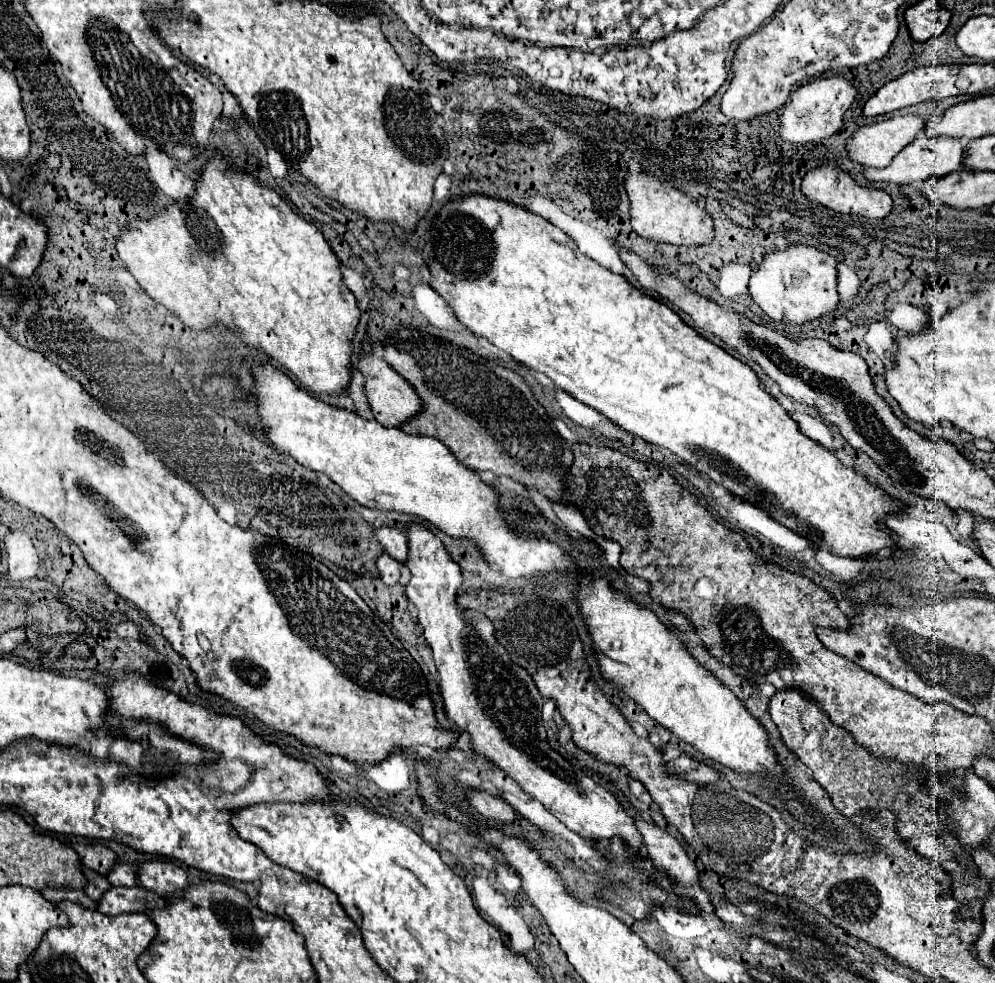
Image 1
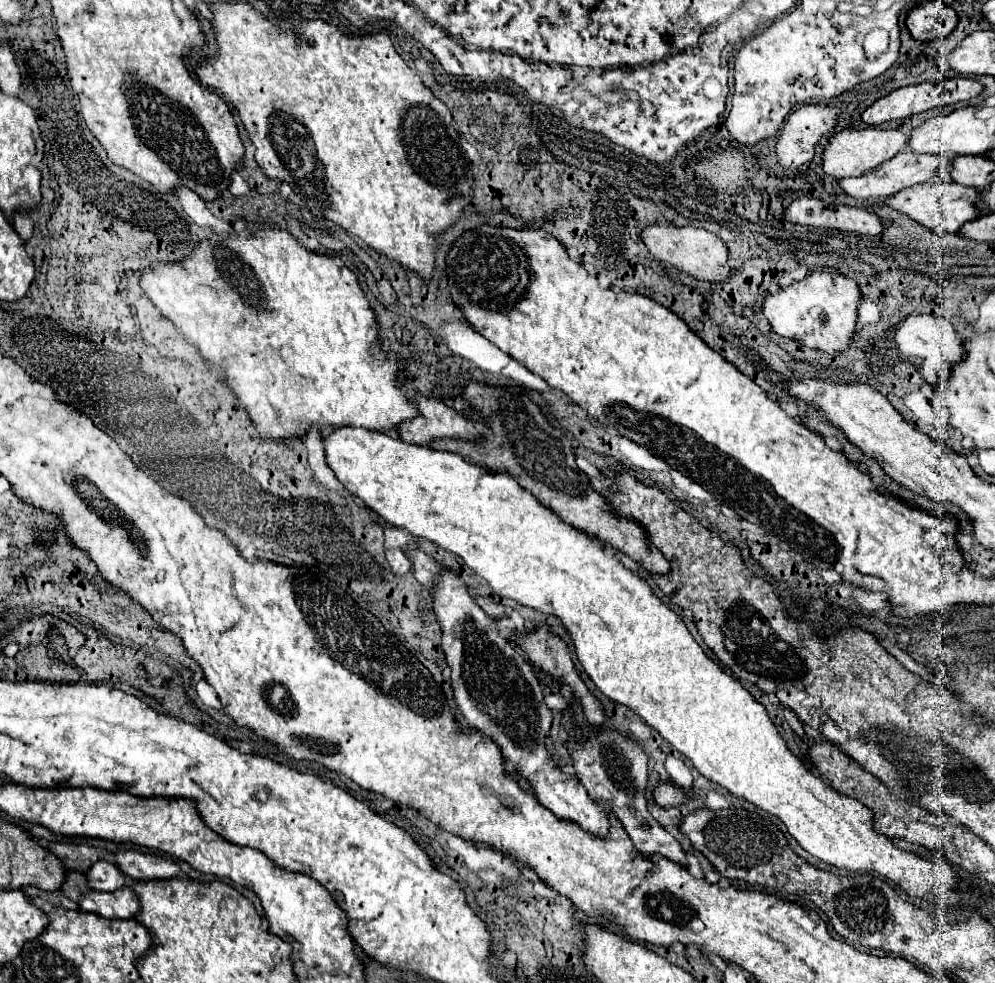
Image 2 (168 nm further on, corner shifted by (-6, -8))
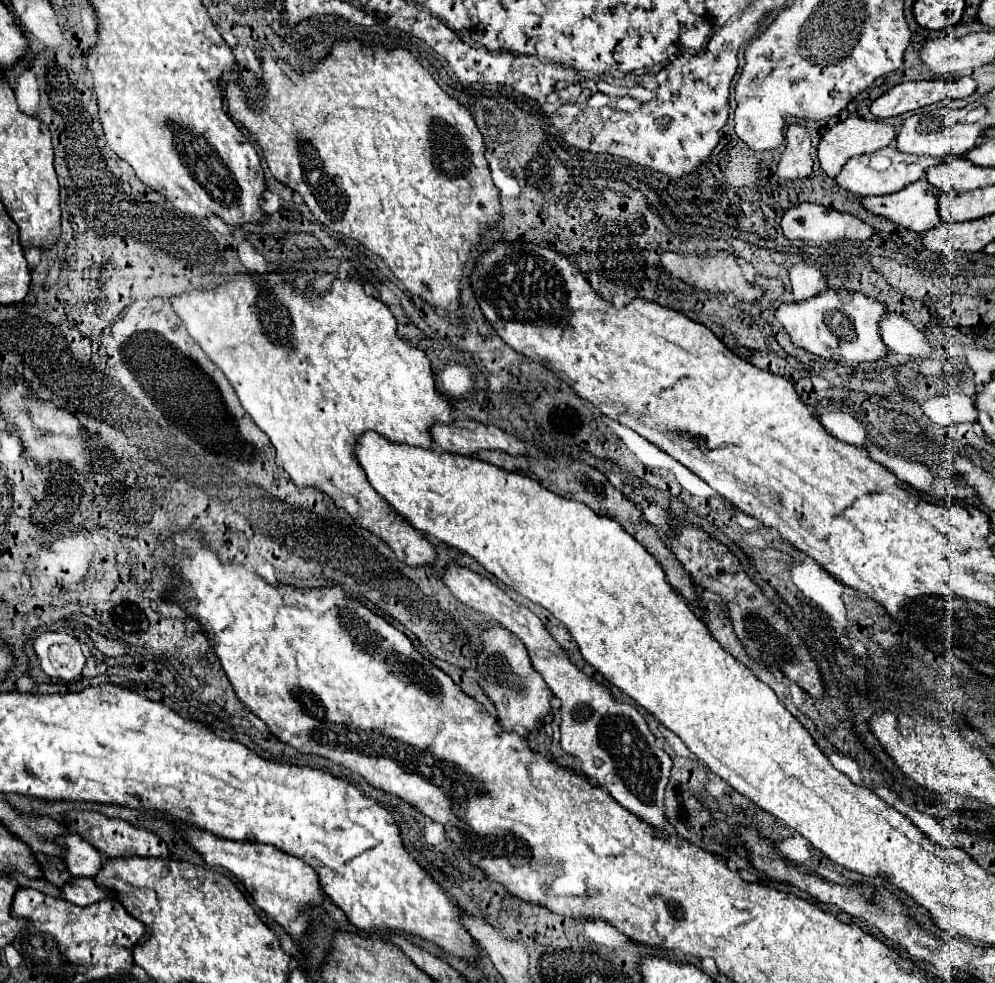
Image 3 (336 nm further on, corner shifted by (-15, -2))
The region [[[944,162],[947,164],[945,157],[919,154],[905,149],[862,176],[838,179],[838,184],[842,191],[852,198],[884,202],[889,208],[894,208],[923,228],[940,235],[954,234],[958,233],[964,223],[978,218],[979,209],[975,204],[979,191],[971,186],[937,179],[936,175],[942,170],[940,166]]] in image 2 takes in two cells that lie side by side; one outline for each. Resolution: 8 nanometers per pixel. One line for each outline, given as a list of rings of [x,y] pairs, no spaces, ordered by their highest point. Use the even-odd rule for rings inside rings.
[[[905,149],[905,151],[899,152],[897,156],[893,156],[890,160],[886,160],[871,169],[871,171],[866,171],[862,176],[838,179],[838,184],[842,191],[852,198],[862,199],[862,201],[874,200],[876,203],[884,202],[885,199],[898,194],[905,188],[935,179],[937,173],[942,170],[940,166],[944,162],[947,164],[945,157],[936,156],[935,154],[919,154],[910,151],[910,149]]]
[[[937,178],[928,180],[922,184],[916,184],[905,188],[885,199],[884,203],[889,208],[894,208],[897,212],[907,216],[913,222],[920,224],[923,228],[927,228],[934,233],[940,235],[948,235],[958,233],[964,223],[970,222],[978,218],[979,209],[977,209],[976,201],[978,201],[979,191],[971,186],[962,186],[962,184],[952,183],[952,181]]]

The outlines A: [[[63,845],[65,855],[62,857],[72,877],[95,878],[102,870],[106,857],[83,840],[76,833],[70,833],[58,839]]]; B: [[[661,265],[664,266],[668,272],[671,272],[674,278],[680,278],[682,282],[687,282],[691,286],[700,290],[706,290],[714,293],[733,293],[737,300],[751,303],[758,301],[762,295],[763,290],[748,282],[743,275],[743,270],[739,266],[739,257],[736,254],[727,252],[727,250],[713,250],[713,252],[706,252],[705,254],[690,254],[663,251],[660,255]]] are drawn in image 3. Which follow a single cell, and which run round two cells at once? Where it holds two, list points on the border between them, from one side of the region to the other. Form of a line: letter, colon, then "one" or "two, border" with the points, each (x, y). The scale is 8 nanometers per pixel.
A: one
B: one

